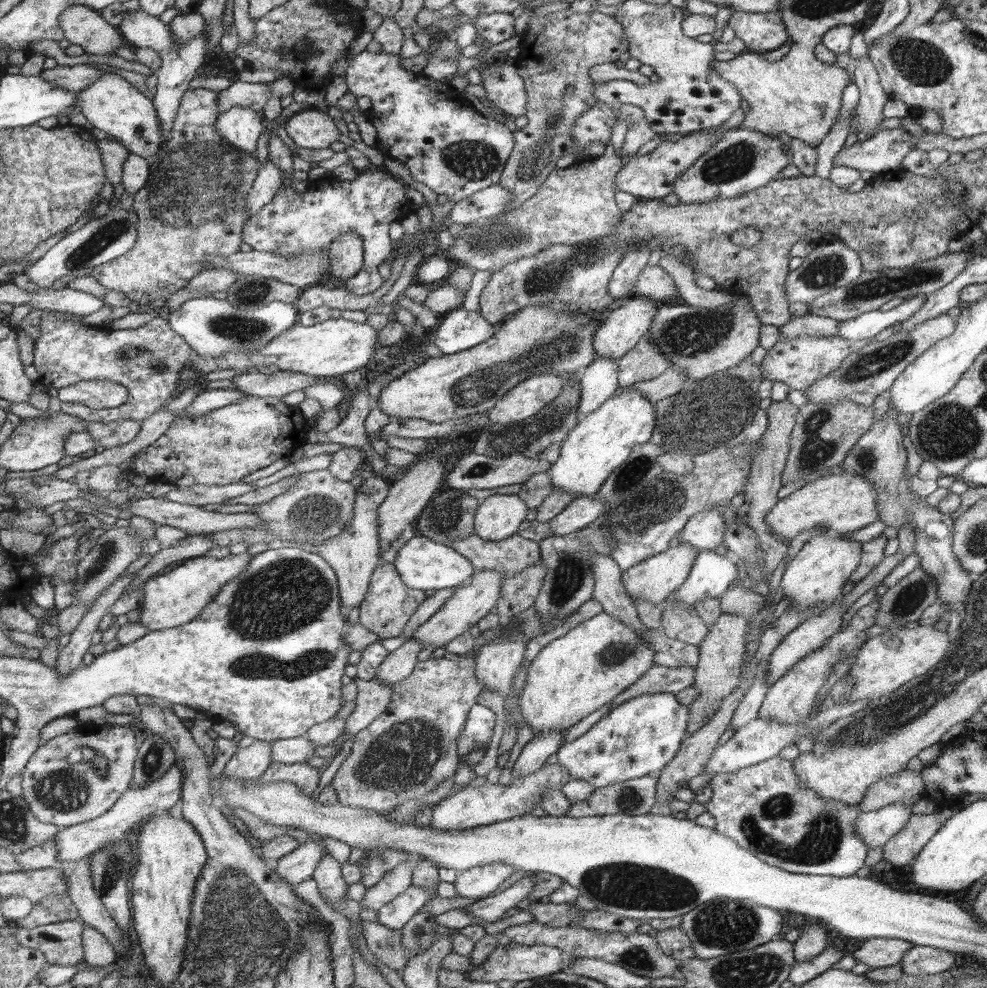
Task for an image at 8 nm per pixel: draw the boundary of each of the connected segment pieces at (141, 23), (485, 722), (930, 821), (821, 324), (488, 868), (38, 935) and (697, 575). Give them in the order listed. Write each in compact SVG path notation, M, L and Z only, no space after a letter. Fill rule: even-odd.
M141 8L136 11L126 11L122 15L122 21L117 26L123 39L136 45L136 47L149 47L159 53L161 58L160 69L156 72L158 79L157 87L154 92L153 104L157 109L157 116L160 118L162 145L169 139L176 113L179 109L179 103L184 93L189 90L190 82L196 78L196 72L206 60L206 29L200 35L194 37L192 41L178 45L170 27L161 22L156 16L146 15Z
M479 703L473 704L465 722L465 730L459 739L459 756L468 754L474 747L486 747L493 734L496 714Z
M946 807L932 814L912 814L906 826L882 847L882 862L892 864L894 868L910 865L922 848L942 828L944 821L956 813L956 810Z
M808 312L795 316L789 323L779 328L779 332L788 337L836 337L841 321L830 317L813 315Z
M487 864L457 872L455 890L462 898L486 898L518 870L511 864Z
M81 919L65 920L54 924L42 924L26 928L19 921L8 921L7 926L22 946L44 953L47 963L56 966L72 966L84 962L84 931Z
M702 550L689 578L675 591L675 598L681 604L695 608L695 604L704 598L718 599L738 576L734 559L720 556L714 550Z

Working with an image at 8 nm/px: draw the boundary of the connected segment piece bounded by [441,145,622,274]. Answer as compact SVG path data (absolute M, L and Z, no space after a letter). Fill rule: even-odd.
M611 145L600 157L555 169L533 198L508 212L465 224L461 235L454 236L454 245L441 252L450 262L460 261L476 270L490 270L494 274L506 263L534 256L546 247L557 244L585 246L614 234L622 214L614 199L618 192L616 176L620 170L621 157L614 154Z

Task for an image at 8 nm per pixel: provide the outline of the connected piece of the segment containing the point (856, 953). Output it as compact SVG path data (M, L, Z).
M871 938L851 951L855 960L868 968L888 968L899 964L899 960L916 944L907 940Z

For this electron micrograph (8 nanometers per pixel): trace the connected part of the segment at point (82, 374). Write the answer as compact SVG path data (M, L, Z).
M52 311L42 314L40 320L40 336L35 339L33 346L33 365L39 374L38 382L48 389L60 389L82 380L111 380L127 388L127 401L118 408L100 410L90 410L90 407L78 408L78 414L82 414L80 418L86 418L90 422L108 424L124 419L141 422L147 419L168 404L168 400L172 398L172 390L176 388L176 376L180 376L180 370L193 359L190 356L192 347L185 337L174 332L174 329L170 328L169 321L160 316L144 325L141 324L138 328L128 330L109 330L86 325L76 315L69 315L63 320Z

